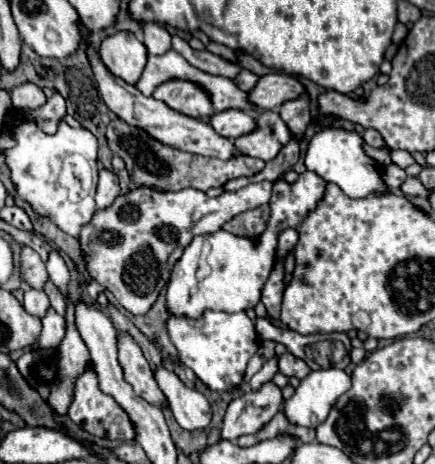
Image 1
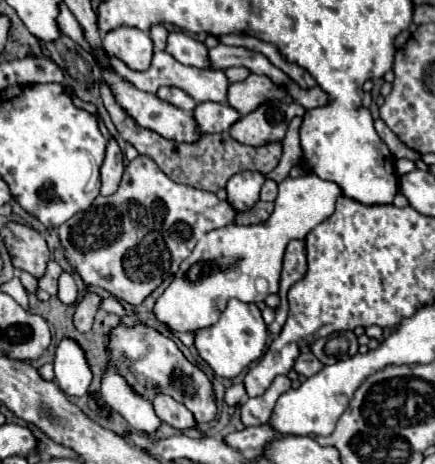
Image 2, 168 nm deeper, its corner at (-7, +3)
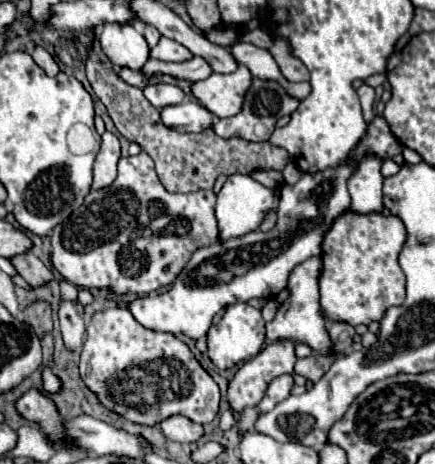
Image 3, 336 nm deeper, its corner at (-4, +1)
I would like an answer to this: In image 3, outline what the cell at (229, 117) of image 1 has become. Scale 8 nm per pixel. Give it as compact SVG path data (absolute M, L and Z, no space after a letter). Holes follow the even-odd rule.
M198 102L166 106L160 110L160 116L168 128L180 132L204 132L214 124L214 114L208 114L208 110L204 110L204 106L200 106Z

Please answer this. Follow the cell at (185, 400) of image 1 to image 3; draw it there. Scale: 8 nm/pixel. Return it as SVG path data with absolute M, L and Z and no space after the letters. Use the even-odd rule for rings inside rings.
M128 308L96 312L86 334L80 374L108 410L140 424L158 424L162 418L174 414L182 414L196 424L208 424L216 418L220 404L218 384L174 334L140 326Z

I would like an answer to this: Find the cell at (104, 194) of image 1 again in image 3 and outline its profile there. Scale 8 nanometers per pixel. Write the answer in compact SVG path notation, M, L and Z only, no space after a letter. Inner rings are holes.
M112 132L102 134L102 146L94 162L94 190L102 190L116 180L118 174L118 160L120 160L120 142Z

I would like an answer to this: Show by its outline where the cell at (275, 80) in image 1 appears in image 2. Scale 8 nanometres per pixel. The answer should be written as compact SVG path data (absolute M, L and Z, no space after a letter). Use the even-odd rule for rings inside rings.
M249 74L245 80L229 84L227 88L227 104L235 108L241 116L253 112L263 100L283 98L283 96L287 96L283 88L275 88L275 84L267 80L267 76L257 76L257 74Z

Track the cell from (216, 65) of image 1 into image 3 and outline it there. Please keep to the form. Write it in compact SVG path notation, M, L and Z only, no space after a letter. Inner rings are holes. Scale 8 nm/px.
M162 36L160 42L150 50L150 58L162 60L162 62L184 62L192 58L192 52L188 48L184 48L182 44Z

